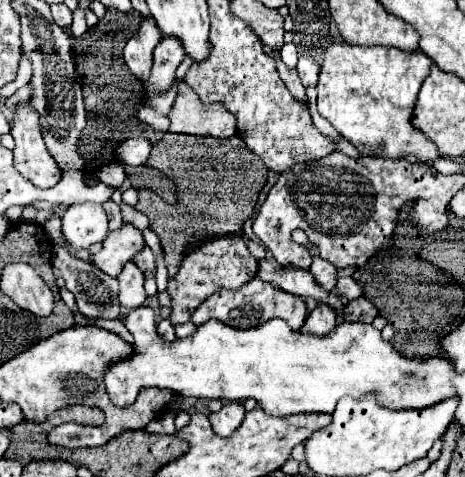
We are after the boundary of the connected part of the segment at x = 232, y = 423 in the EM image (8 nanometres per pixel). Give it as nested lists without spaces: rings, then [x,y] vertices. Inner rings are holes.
[[[229,402],[219,412],[209,414],[211,428],[217,436],[231,436],[241,426],[243,418],[245,418],[245,408],[237,402]]]

